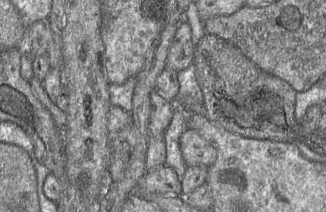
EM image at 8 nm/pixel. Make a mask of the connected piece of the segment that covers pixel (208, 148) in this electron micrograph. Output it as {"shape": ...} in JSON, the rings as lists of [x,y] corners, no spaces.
{"shape":[[[187,129],[180,137],[180,149],[187,167],[209,167],[217,157],[216,148],[195,130]]]}

